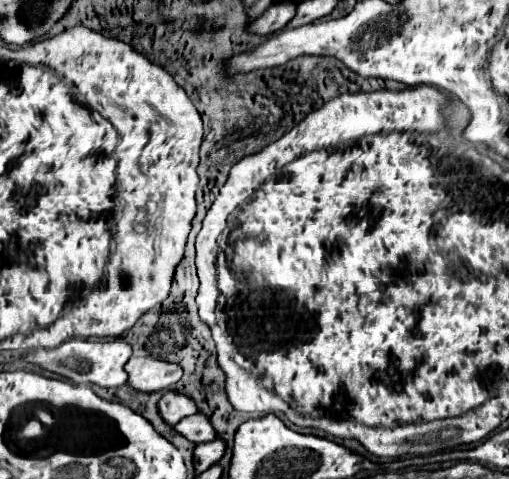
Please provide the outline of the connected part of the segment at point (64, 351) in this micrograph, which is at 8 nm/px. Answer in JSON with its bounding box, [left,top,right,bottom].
[22,339,132,387]

